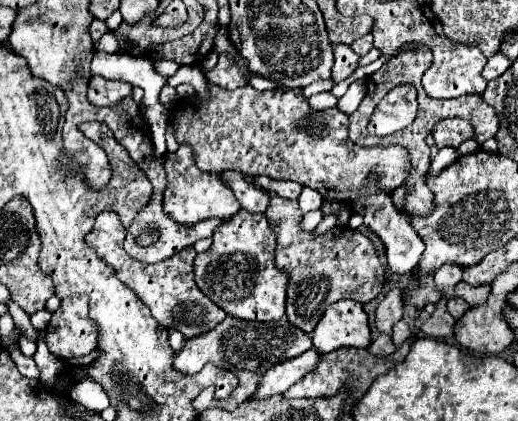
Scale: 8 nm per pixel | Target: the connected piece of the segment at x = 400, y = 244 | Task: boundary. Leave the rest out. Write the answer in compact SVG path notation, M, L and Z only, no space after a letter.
M376 193L376 195L360 195L352 207L364 217L364 225L368 225L368 229L372 229L380 239L382 243L386 245L386 255L388 255L388 265L394 273L410 273L418 267L418 261L424 253L424 243L422 239L416 235L414 227L410 225L410 221L406 219L404 213L400 213L394 203L392 203L392 197L390 193Z

